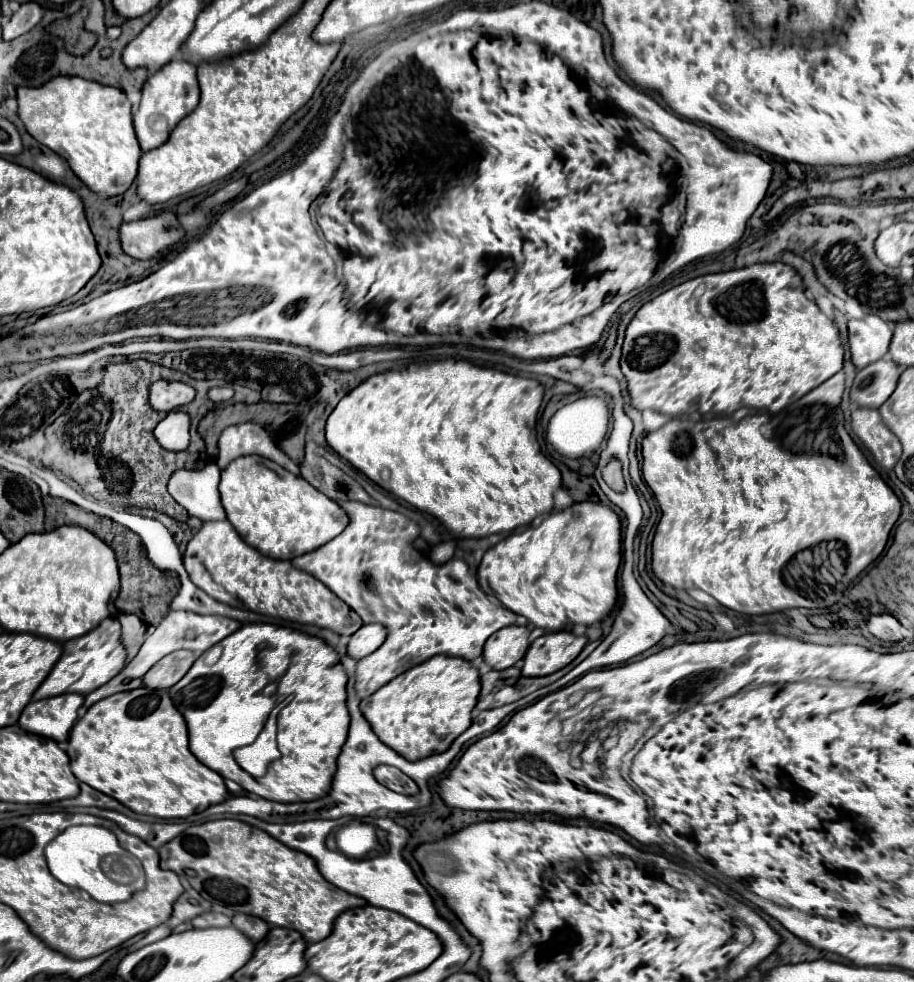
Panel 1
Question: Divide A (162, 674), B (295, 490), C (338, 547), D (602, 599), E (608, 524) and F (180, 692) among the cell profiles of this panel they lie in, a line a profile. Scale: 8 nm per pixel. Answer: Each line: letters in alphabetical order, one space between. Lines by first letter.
A
B
C
D E
F

